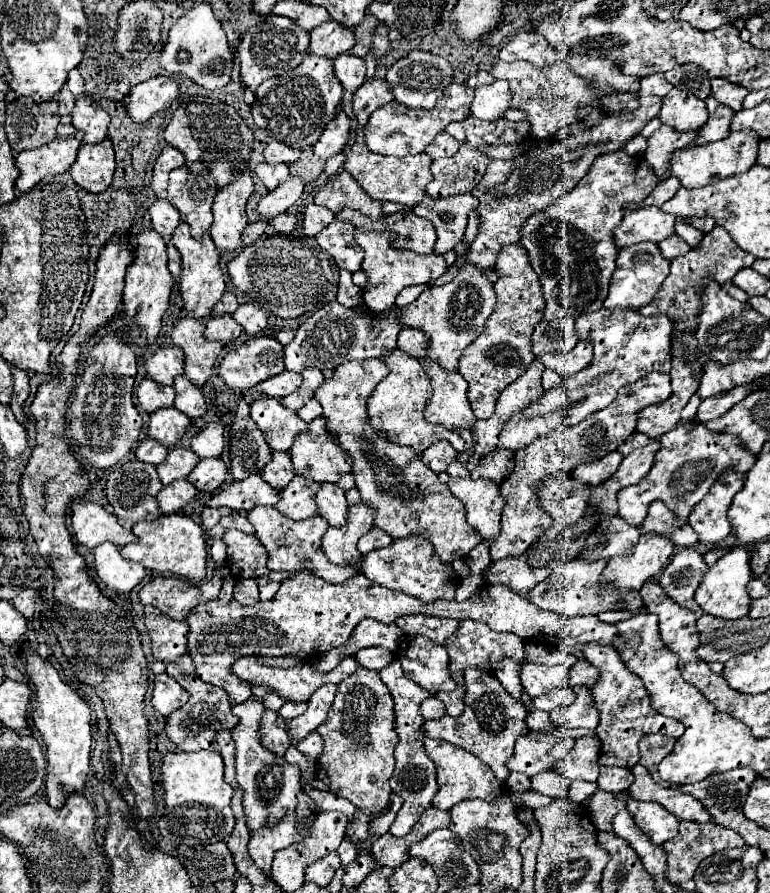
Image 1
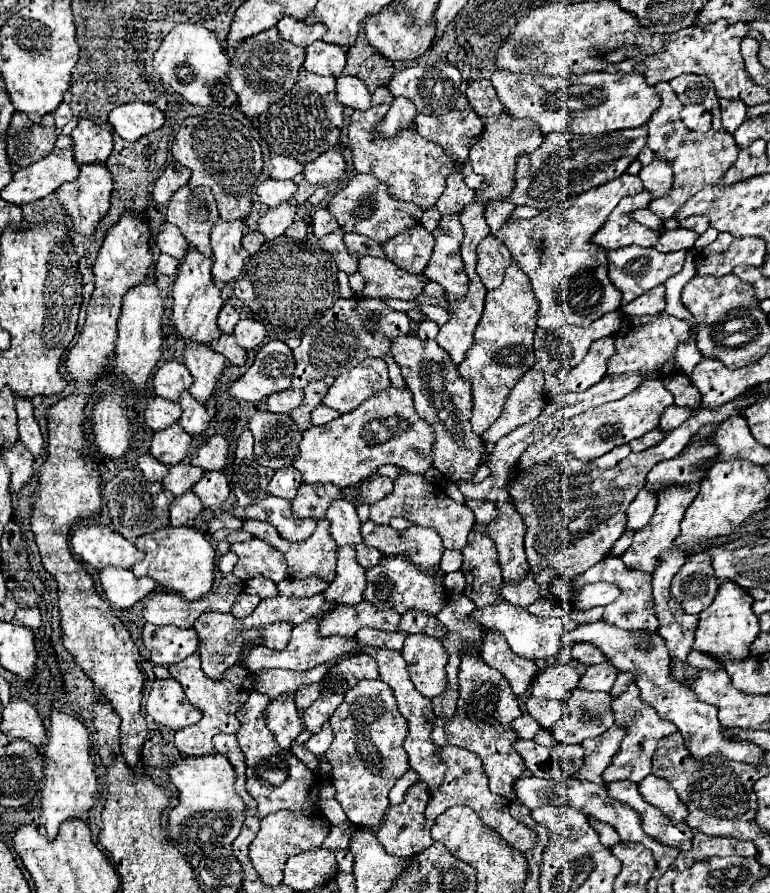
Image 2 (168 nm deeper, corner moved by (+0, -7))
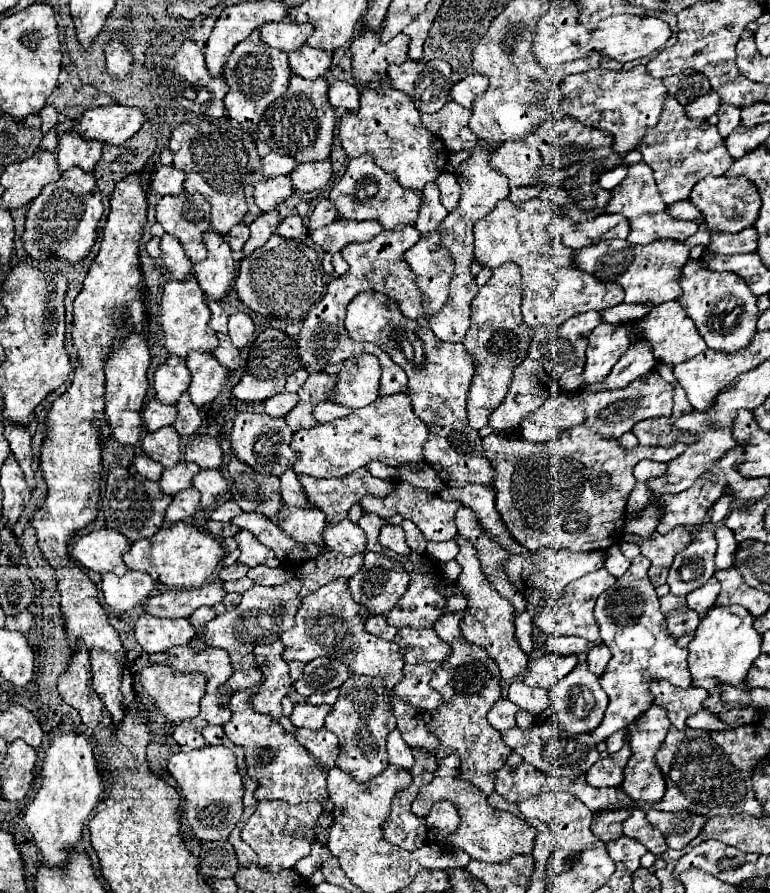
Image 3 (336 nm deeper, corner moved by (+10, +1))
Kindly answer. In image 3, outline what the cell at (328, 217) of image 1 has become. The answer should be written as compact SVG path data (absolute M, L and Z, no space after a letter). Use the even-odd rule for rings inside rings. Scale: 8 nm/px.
M320 200L314 208L314 212L310 214L308 218L308 228L314 230L314 228L322 228L322 226L328 226L336 220L336 208L332 206L330 200Z

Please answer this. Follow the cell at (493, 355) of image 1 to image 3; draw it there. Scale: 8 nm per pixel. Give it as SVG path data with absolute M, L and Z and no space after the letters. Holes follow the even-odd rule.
M506 262L492 270L492 278L478 290L472 300L470 328L464 338L466 352L474 360L474 376L468 390L468 424L476 430L488 424L490 412L504 400L514 368L526 358L532 340L532 328L522 320L522 276L520 268Z

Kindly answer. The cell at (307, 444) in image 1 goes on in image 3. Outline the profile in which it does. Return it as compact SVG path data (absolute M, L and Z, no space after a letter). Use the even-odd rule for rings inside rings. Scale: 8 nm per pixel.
M398 392L392 396L378 396L372 404L354 410L352 414L300 430L292 438L292 448L296 450L294 472L308 474L314 478L336 478L346 476L372 460L380 460L388 466L400 464L420 464L424 462L422 446L428 438L428 428L414 414L408 394Z

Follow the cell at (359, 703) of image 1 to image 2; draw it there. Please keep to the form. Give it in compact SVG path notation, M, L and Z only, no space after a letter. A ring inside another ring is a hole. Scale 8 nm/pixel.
M360 680L350 692L346 692L344 702L330 718L330 726L334 730L334 740L326 752L326 758L332 768L336 800L352 824L376 828L384 820L388 792L402 772L410 768L402 746L408 734L408 724L396 708L392 690L384 682Z

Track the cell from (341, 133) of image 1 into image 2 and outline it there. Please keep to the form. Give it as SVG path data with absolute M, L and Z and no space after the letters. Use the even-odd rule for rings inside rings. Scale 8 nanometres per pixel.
M330 148L318 160L304 166L304 178L308 184L328 184L344 174L344 158L340 148Z

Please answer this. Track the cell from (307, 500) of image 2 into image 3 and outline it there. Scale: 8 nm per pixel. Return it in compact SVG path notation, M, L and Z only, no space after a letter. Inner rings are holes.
M364 466L364 468L358 468L356 472L352 472L350 476L342 476L342 478L330 478L330 480L318 480L318 478L312 478L312 476L298 476L302 488L304 488L304 494L308 498L308 502L312 506L318 506L320 510L324 510L328 522L336 524L340 520L344 520L352 508L352 504L360 502L366 494L374 494L374 496L388 496L394 488L396 488L396 482L394 480L380 480L376 476L370 474L370 470Z

